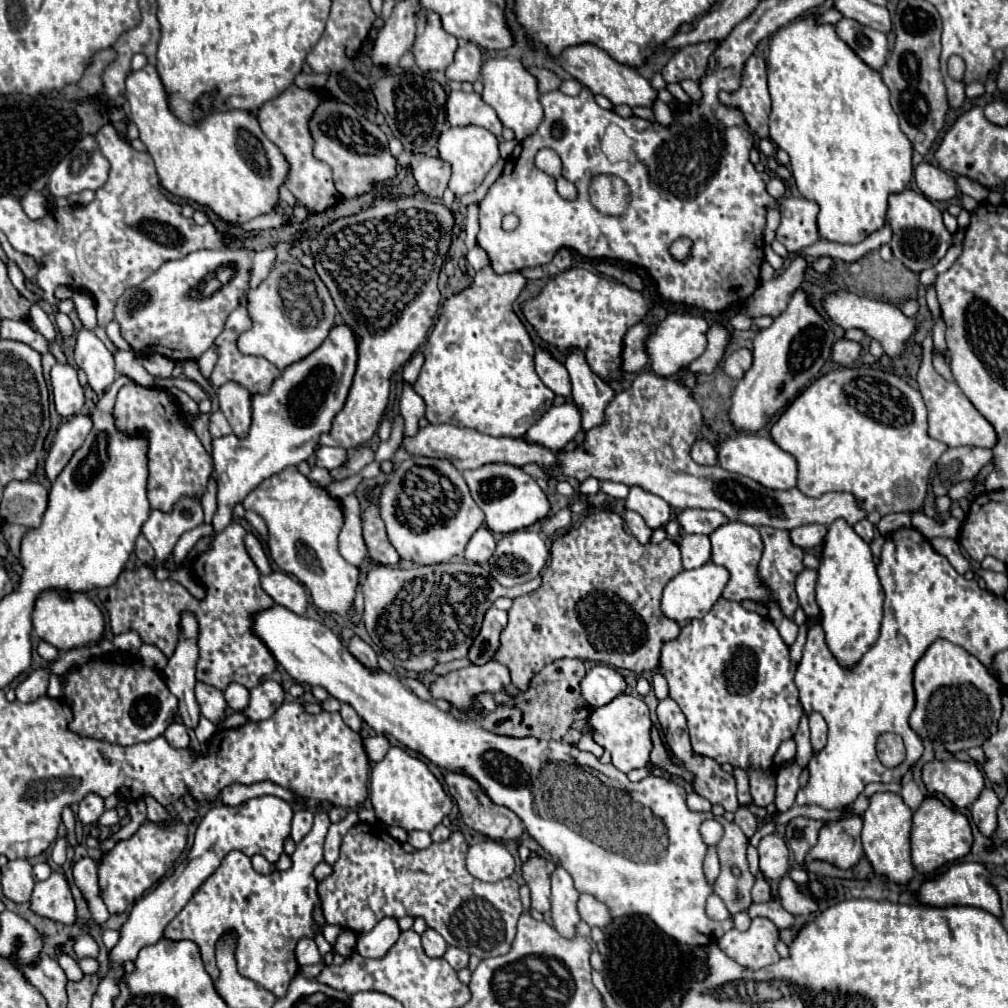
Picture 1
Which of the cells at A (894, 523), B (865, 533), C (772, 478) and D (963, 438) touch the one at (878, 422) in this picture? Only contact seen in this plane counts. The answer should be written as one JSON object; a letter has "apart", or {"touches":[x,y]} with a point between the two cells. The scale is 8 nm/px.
{"A":{"touches":[892,512]},"B":{"touches":[870,521]},"C":{"touches":[790,454]},"D":{"touches":[927,421]}}

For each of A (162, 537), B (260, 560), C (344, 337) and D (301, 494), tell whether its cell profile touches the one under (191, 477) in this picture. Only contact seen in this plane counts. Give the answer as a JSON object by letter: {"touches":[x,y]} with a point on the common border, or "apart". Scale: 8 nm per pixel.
{"A":{"touches":[176,503]},"B":"apart","C":{"touches":[213,463]},"D":"apart"}

